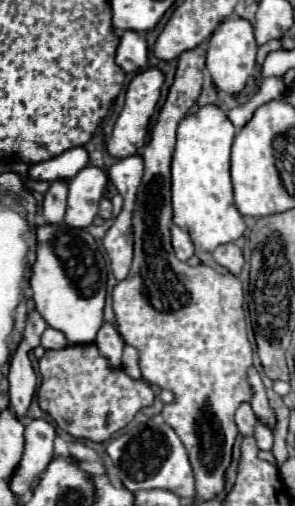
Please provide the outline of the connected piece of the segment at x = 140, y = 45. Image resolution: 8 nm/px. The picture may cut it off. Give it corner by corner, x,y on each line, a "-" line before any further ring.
125,31
117,47
117,65
125,73
137,73
147,65
147,43
135,31

